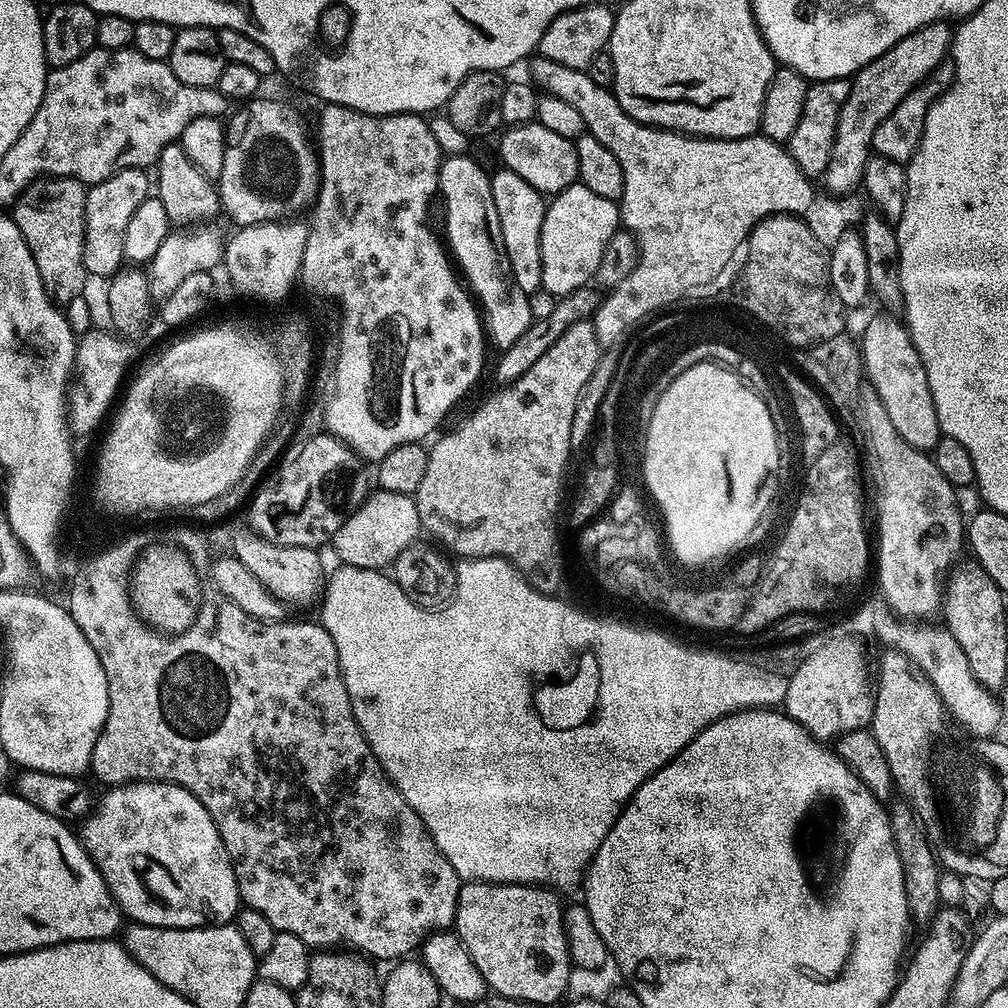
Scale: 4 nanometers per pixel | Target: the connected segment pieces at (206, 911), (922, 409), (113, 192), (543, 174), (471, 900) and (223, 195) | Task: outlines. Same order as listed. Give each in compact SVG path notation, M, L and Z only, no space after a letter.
M138 780L130 784L117 784L109 787L104 797L99 797L98 803L89 811L83 821L84 829L79 829L78 835L87 850L88 856L96 863L96 869L102 874L110 894L116 899L121 913L129 921L150 926L162 926L163 928L206 928L213 924L229 923L239 913L242 907L240 891L236 875L232 869L232 860L228 857L226 846L218 834L218 826L212 815L206 810L206 806L190 790L180 784L169 784L167 780Z
M879 314L864 328L862 341L863 371L870 386L875 389L880 401L890 414L890 422L910 446L921 450L931 450L941 438L938 414L934 410L934 398L930 394L930 382L926 378L924 359L912 341L907 327L900 324L895 315Z
M123 168L87 189L84 211L84 271L89 277L111 278L125 263L126 225L130 218L134 218L134 210L138 210L138 206L142 206L142 202L150 195L148 174L143 168Z
M535 122L517 124L507 131L500 140L503 167L526 178L526 182L530 182L530 186L534 186L534 190L541 194L555 194L577 183L578 154L573 141L562 138L562 134L554 134L551 130L546 130L546 126Z
M464 882L460 885L458 894L458 906L456 907L456 922L454 931L459 936L460 941L466 946L470 958L474 958L474 966L482 970L482 978L488 983L489 989L495 995L514 998L515 1000L529 1000L538 1006L552 1004L568 988L568 943L564 933L564 908L560 904L561 897L553 889L537 886L535 884L486 884L483 882Z
M252 98L236 113L231 113L232 121L226 124L226 159L222 161L222 174L218 181L220 203L225 213L229 212L237 221L237 225L270 224L284 222L295 212L315 201L320 191L320 162L317 149L308 141L308 128L300 117L300 112L292 104L284 100L260 100Z

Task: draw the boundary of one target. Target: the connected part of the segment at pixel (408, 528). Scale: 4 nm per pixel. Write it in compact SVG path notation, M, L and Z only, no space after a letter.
M378 488L369 493L360 506L345 517L342 526L333 533L330 544L331 547L334 546L341 563L382 570L395 563L398 554L415 543L420 531L415 499Z

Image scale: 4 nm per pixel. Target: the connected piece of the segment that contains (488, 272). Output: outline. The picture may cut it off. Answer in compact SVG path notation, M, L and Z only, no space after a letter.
M468 154L448 156L440 166L438 192L441 197L444 195L444 200L448 203L446 244L467 287L474 293L482 309L482 323L487 339L491 343L493 340L498 349L505 350L514 346L514 342L533 323L528 305L529 293L524 292L518 282L514 282L510 258L502 240L502 222L498 222L498 210L494 206L489 173L484 173L470 157Z

